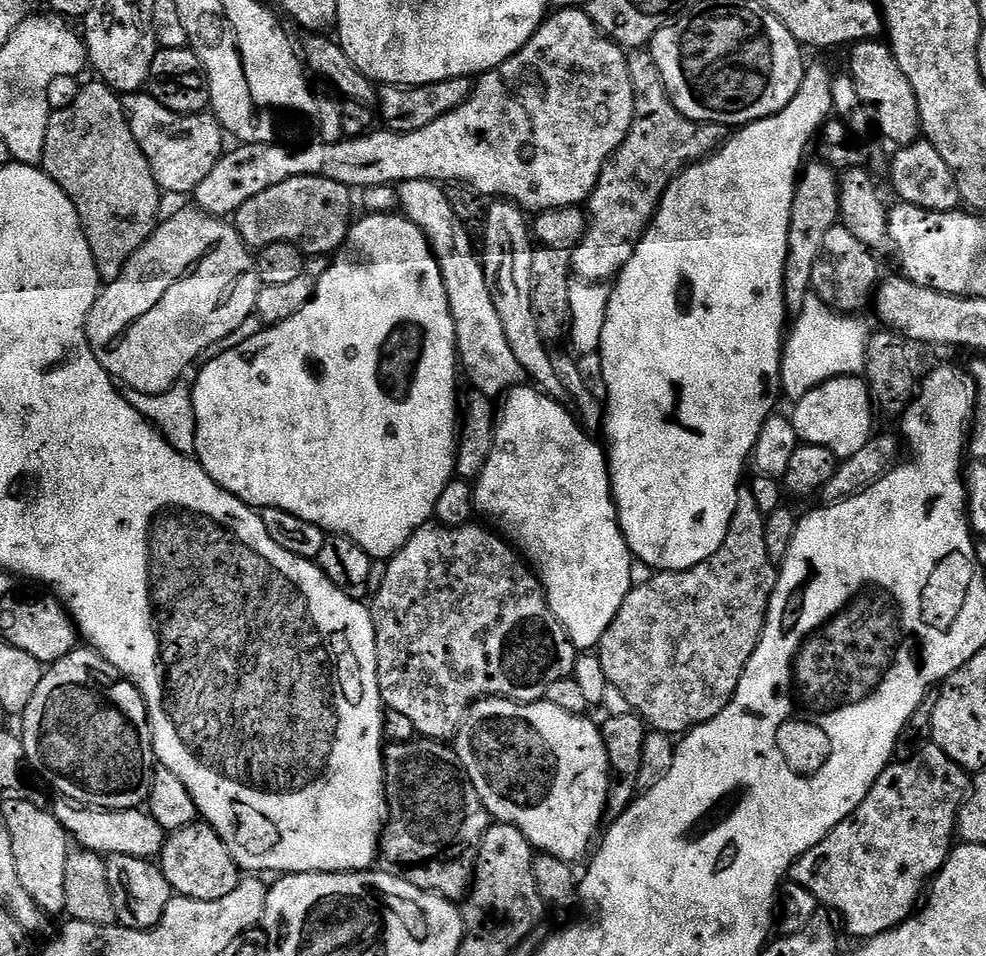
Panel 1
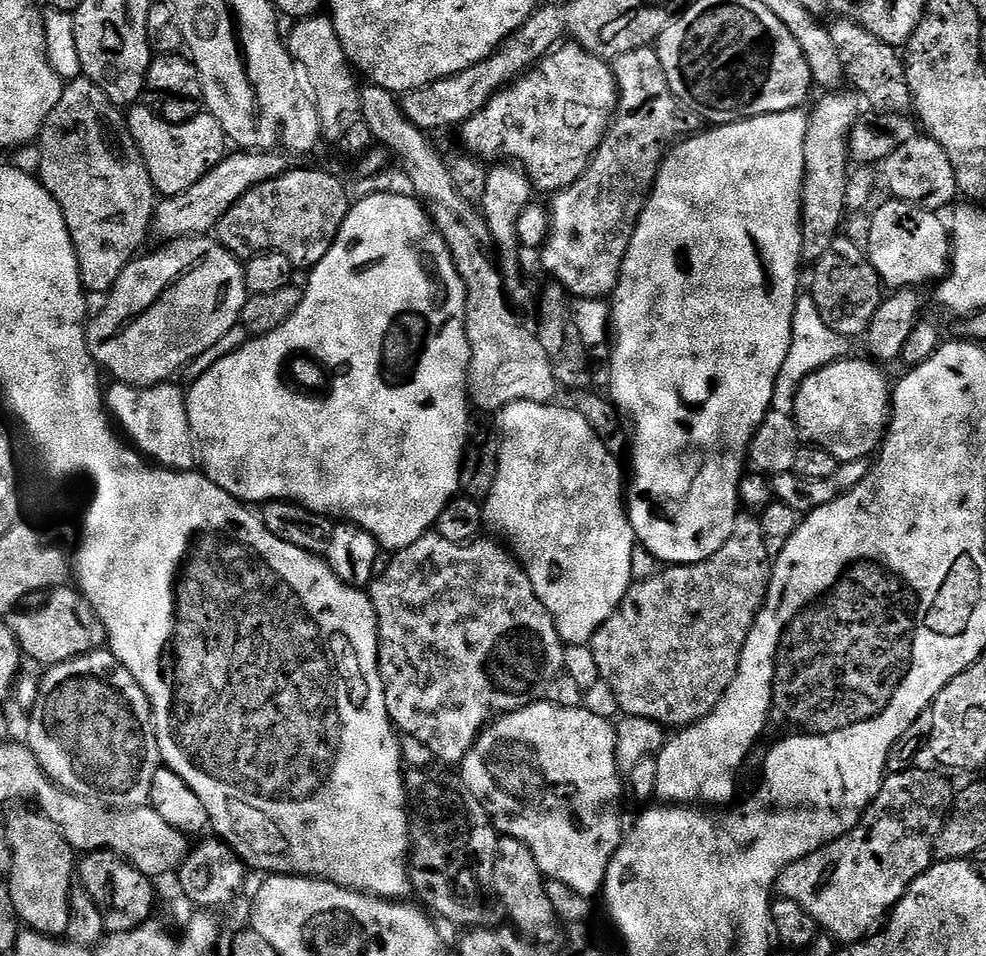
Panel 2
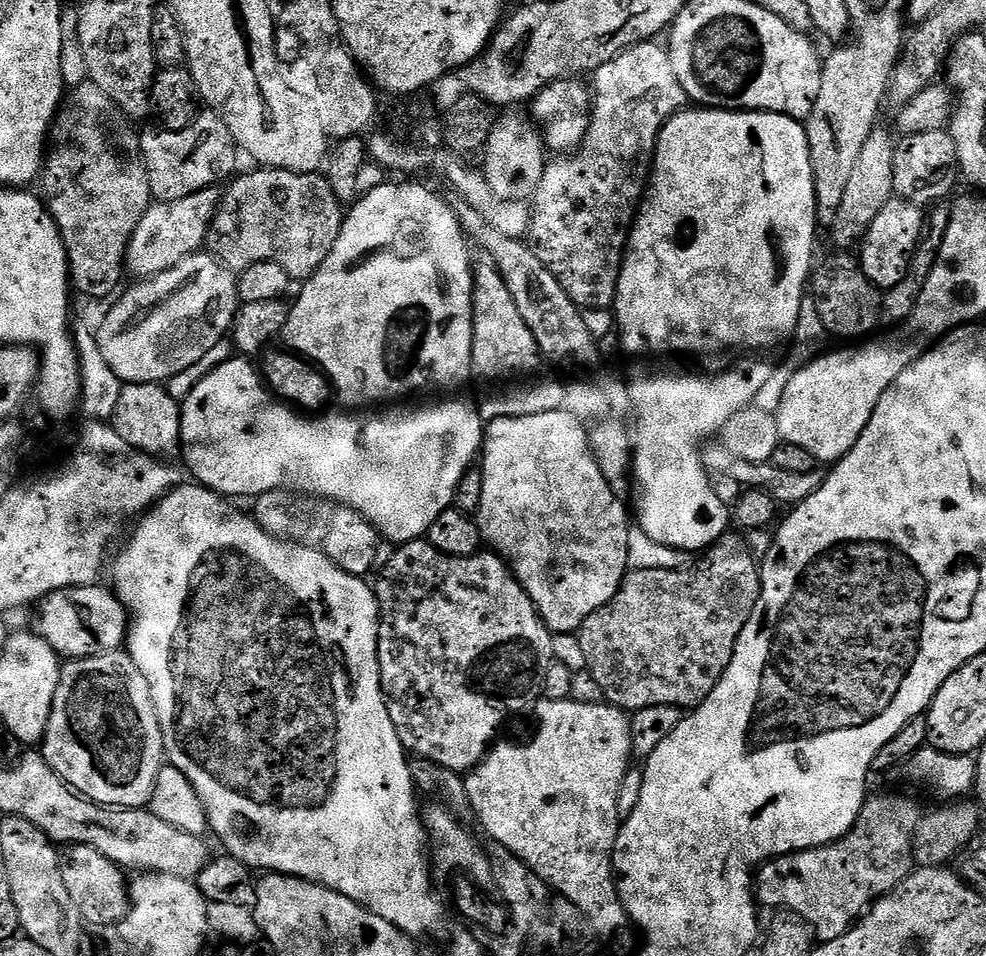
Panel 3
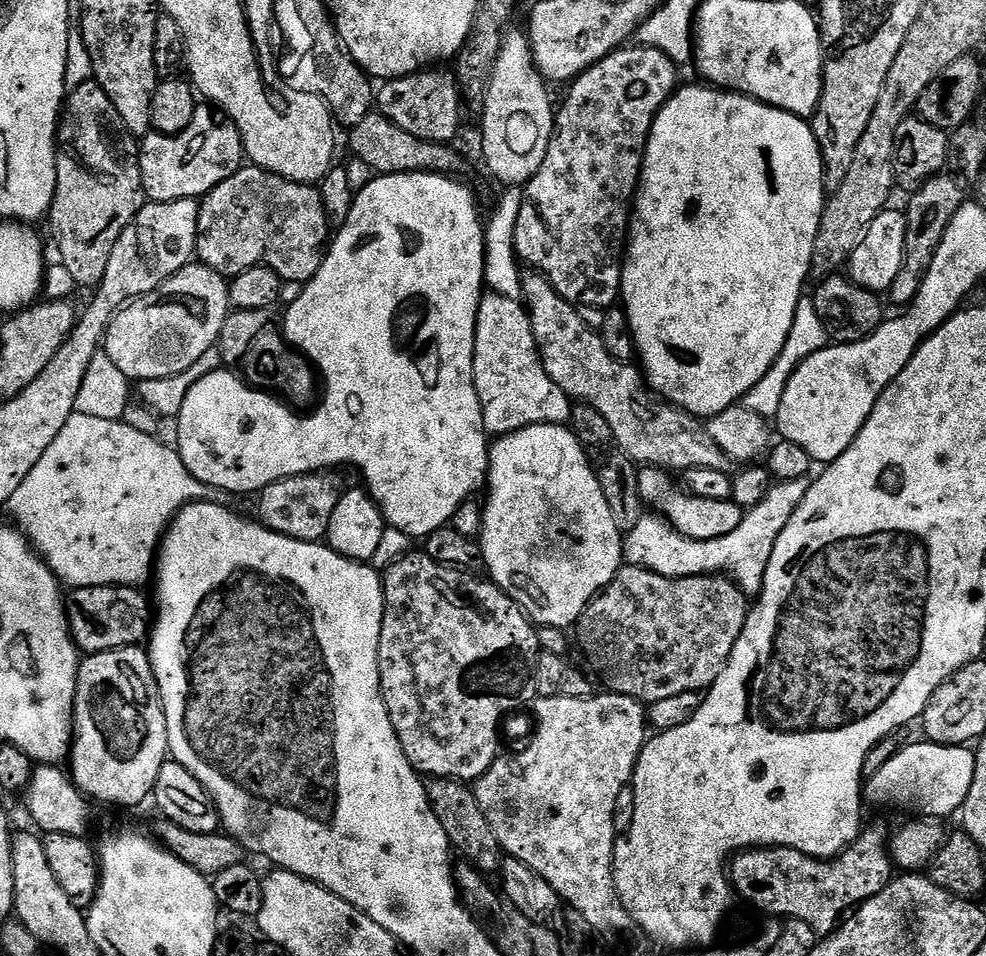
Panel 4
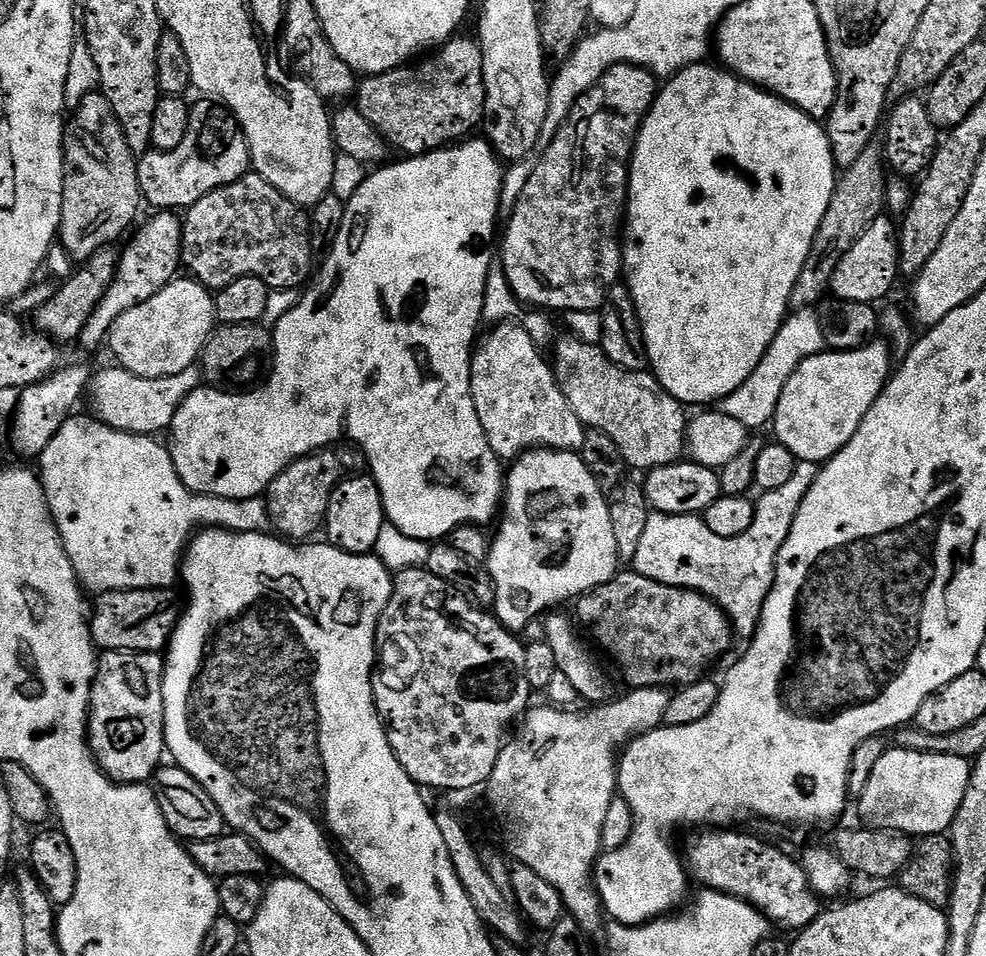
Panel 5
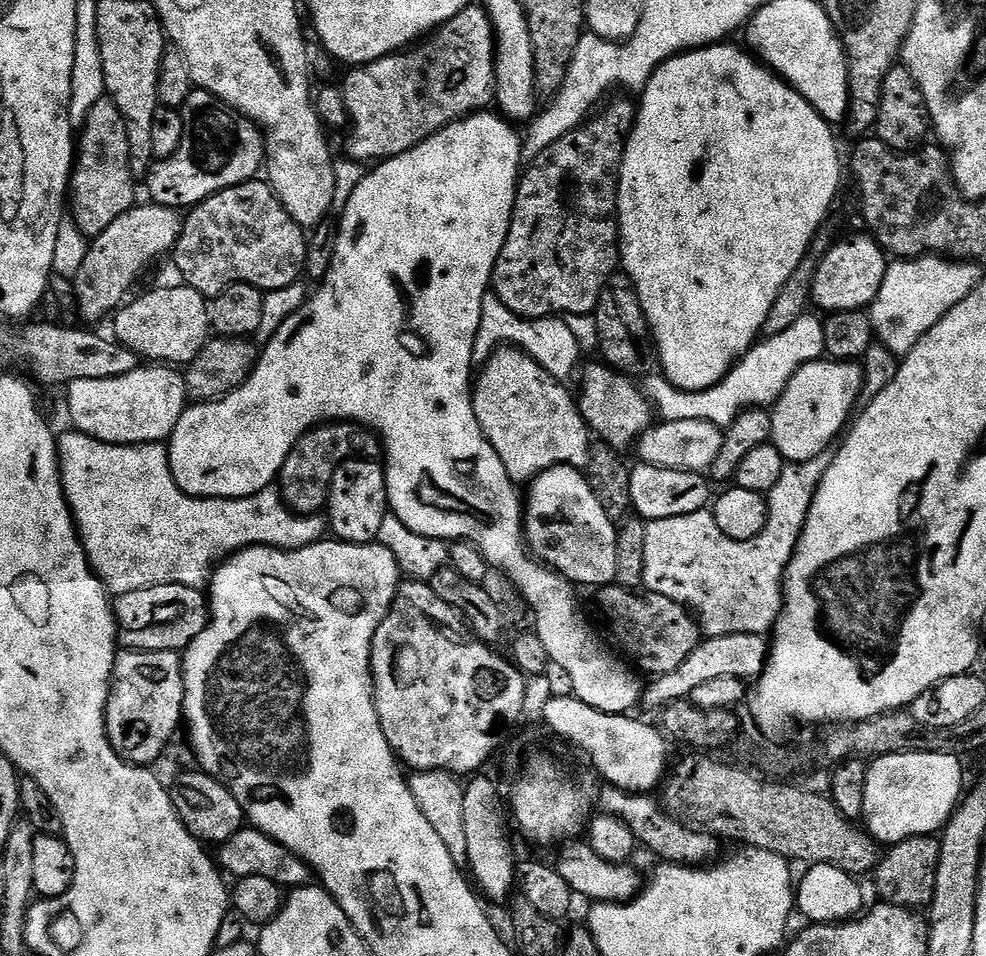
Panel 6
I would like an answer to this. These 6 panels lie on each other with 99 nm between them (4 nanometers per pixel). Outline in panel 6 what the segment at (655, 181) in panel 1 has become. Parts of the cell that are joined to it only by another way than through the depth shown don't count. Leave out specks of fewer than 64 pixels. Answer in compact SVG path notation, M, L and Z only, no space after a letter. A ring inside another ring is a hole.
M616 100L601 116L593 115L591 119L575 128L566 138L558 138L554 146L550 146L538 158L531 161L532 168L523 173L518 181L516 189L516 205L512 211L512 221L506 242L500 251L500 257L496 263L496 269L492 272L491 291L506 306L506 310L514 310L527 320L540 320L544 316L554 316L557 318L567 318L570 314L586 314L591 317L600 305L600 297L605 295L608 279L615 274L616 268L621 267L620 263L620 221L616 214L618 206L618 186L620 185L620 167L624 161L624 151L628 145L628 139L632 133L632 127L636 125L636 114L638 108L635 103L628 100Z

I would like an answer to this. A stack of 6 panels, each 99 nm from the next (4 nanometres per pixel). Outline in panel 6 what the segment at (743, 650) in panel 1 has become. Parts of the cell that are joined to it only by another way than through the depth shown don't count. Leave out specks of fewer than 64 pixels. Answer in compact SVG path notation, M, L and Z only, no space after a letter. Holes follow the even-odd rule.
M615 582L601 587L599 592L600 608L608 619L613 638L620 643L619 651L641 673L649 672L652 678L670 674L670 670L678 670L678 666L682 666L682 662L686 662L686 658L690 658L690 654L694 654L700 645L702 629L695 615L685 605L659 596L657 592L639 596L639 591L622 588Z

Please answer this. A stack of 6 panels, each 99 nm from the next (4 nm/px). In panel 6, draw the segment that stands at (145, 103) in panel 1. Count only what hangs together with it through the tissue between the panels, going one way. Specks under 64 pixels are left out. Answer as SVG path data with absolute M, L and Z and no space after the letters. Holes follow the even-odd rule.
M194 90L186 98L182 115L184 133L178 150L168 160L153 163L148 169L146 183L151 203L191 210L222 190L261 175L266 164L266 137L251 120L203 90Z

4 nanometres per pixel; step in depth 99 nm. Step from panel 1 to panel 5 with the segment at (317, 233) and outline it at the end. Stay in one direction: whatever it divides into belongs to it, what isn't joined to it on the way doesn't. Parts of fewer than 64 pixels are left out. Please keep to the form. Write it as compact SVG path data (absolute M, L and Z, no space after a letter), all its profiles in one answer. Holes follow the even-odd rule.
M249 174L206 194L183 213L182 250L180 258L187 275L209 290L230 286L238 278L262 278L269 289L300 288L309 283L314 272L309 213L299 204L290 202L270 182Z

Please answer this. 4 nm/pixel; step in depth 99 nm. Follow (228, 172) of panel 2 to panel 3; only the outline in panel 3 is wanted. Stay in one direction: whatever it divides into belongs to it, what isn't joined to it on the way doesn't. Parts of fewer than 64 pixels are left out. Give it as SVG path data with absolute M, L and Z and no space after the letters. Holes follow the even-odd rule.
M215 187L203 188L181 200L153 203L142 222L138 222L128 243L127 271L131 275L133 272L136 278L156 276L201 251L208 239L208 226L216 213L216 205L220 202L221 193L216 191Z

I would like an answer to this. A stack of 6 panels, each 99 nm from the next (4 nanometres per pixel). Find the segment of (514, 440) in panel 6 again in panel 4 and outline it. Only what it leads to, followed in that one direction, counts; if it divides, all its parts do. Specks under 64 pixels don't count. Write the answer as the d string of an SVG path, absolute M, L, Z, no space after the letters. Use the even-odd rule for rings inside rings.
M496 292L480 297L474 338L474 386L482 406L484 431L499 438L535 424L567 425L573 401L546 374L527 307Z

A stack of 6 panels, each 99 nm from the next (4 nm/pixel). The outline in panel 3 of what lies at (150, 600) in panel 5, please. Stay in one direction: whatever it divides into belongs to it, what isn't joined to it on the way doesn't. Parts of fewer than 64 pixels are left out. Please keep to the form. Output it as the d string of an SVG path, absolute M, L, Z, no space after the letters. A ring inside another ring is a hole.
M97 582L54 590L35 605L36 617L31 627L65 661L84 660L87 656L118 652L125 647L130 627L128 609L111 587L102 585Z

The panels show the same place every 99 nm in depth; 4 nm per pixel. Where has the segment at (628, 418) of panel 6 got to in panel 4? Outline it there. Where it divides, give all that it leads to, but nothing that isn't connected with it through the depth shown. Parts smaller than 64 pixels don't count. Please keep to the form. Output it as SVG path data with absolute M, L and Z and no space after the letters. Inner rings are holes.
M535 270L529 271L529 273L524 276L522 300L528 310L536 345L540 351L540 361L546 374L550 374L550 378L568 395L569 400L577 405L588 405L606 418L607 425L613 431L615 447L623 455L629 456L637 466L662 468L672 474L683 474L692 468L722 471L727 474L733 471L734 462L714 442L714 438L710 438L707 423L701 417L692 416L683 408L669 404L667 400L657 396L646 383L641 369L635 363L623 364L610 358L610 350L606 350L599 331L586 326L586 322L582 322L580 308L566 298L562 298L550 286L550 282L545 276L541 276Z

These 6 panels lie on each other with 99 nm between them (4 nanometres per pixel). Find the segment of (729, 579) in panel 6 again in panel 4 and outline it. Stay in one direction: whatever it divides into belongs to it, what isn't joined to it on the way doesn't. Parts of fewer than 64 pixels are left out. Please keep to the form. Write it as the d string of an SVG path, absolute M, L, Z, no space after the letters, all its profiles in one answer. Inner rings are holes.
M808 476L773 483L766 498L762 498L758 506L745 511L738 530L730 530L730 534L722 538L691 540L668 523L665 517L645 514L638 518L634 530L623 533L624 564L633 568L645 568L654 574L670 578L723 574L734 581L744 591L745 596L759 597L764 588L766 568L770 566L770 554L774 554L774 542L778 542L778 534L786 530L786 522L794 518L794 510L798 510L811 485L812 480Z

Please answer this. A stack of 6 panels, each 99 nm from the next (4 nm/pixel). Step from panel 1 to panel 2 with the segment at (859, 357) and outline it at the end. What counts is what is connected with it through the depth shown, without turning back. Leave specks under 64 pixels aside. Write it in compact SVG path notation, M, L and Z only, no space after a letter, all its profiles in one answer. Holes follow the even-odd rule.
M797 295L792 319L792 341L790 350L786 354L786 362L782 362L782 370L776 379L773 405L779 411L791 413L795 409L796 395L805 378L817 372L819 368L834 363L835 360L845 359L844 344L846 344L845 337L840 336L830 326L826 326L826 322L822 322L822 314L818 314L818 306L814 306L811 295Z

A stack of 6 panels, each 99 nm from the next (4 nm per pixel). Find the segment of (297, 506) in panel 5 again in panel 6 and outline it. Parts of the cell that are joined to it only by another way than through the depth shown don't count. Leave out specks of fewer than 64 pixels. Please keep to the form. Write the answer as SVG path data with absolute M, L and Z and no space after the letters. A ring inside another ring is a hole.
M329 422L313 428L296 443L286 458L278 477L278 491L285 504L298 516L314 516L325 511L330 482L345 462L353 459L360 448L356 440L366 435L365 429L355 422Z

